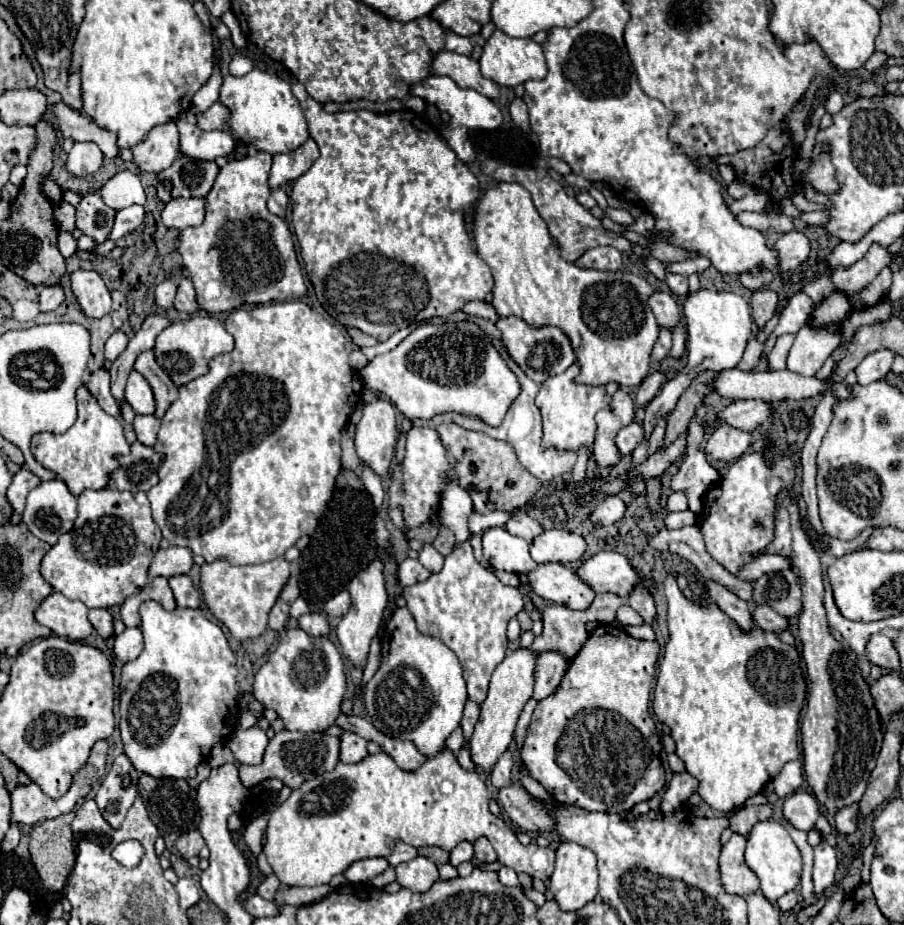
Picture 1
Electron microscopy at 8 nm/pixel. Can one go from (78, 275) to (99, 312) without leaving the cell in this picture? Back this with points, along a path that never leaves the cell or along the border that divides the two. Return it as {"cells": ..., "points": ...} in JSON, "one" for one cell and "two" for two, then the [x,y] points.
{"cells":"one","points":[[100,310]]}

